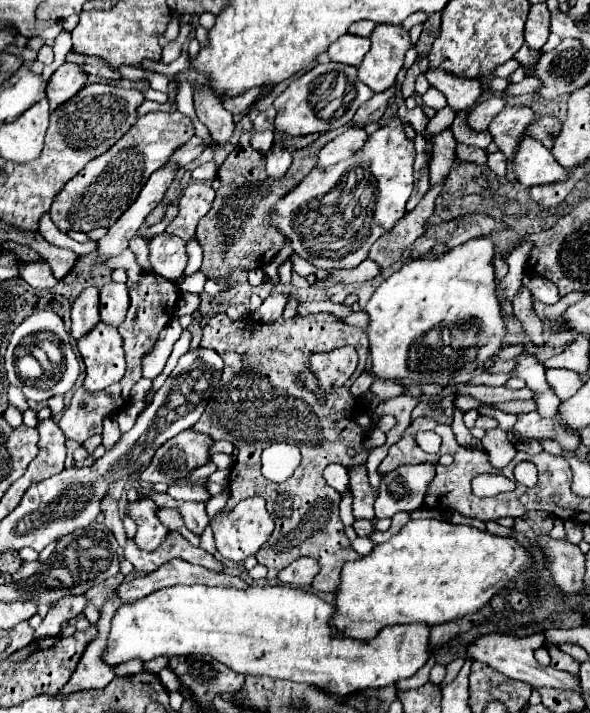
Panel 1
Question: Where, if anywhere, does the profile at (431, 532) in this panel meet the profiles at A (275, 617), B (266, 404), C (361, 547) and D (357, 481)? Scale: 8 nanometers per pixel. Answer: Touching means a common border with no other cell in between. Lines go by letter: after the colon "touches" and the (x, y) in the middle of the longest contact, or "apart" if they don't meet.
A: touches (376, 635)
B: touches (341, 570)
C: touches (369, 552)
D: apart

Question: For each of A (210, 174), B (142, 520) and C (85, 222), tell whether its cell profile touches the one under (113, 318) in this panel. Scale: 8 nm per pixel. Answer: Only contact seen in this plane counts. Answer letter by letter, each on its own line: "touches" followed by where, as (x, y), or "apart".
A: apart
B: apart
C: apart

